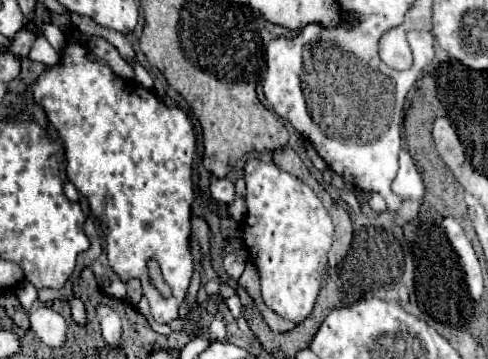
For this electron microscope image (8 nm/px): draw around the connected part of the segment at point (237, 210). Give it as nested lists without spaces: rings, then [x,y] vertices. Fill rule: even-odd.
[[[237,179],[235,181],[235,201],[233,205],[229,205],[229,215],[241,223],[247,215],[247,203],[245,203],[245,181],[243,179]]]

